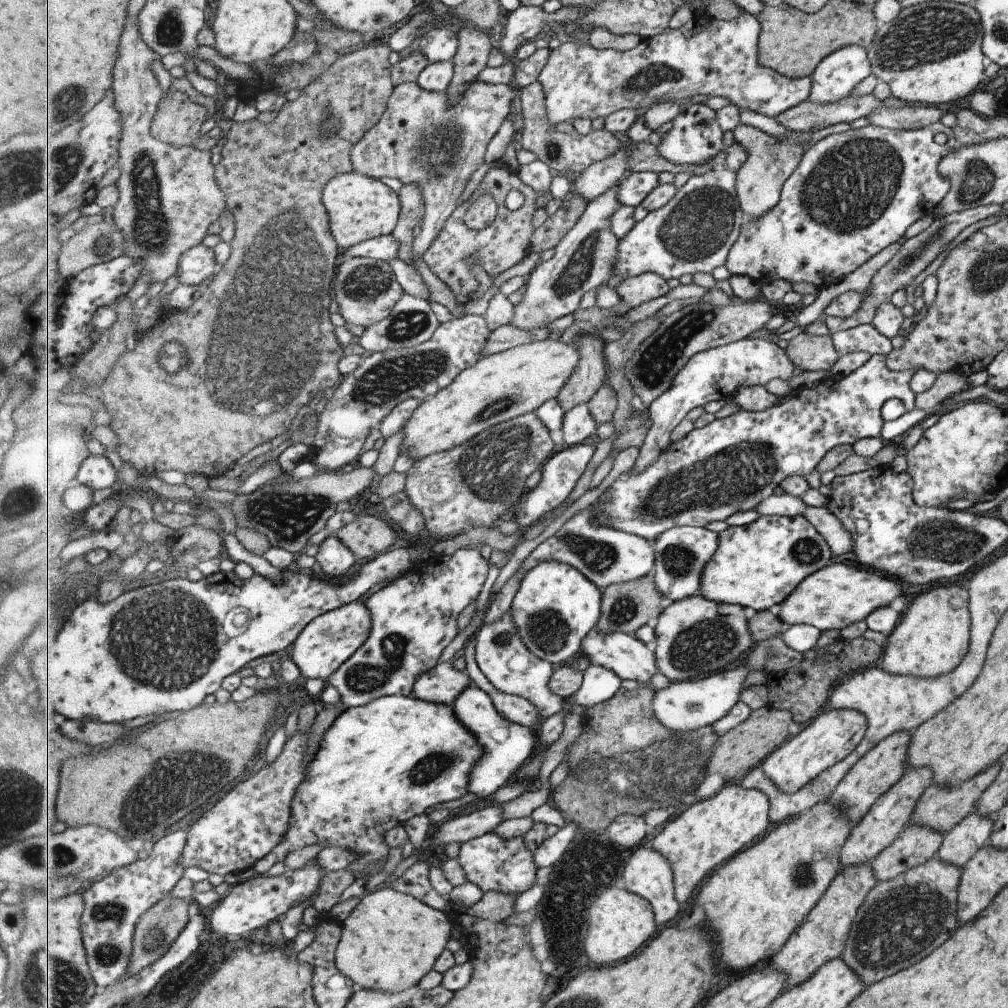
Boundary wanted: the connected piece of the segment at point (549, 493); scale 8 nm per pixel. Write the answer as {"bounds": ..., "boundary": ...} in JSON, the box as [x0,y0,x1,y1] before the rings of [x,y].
{"bounds":[514,444,595,528],"boundary":[[[581,444],[573,447],[564,447],[562,452],[559,452],[553,459],[549,460],[548,464],[545,464],[545,472],[542,473],[542,479],[538,485],[533,488],[533,492],[529,492],[521,504],[515,506],[514,520],[519,524],[521,528],[527,526],[533,526],[535,522],[539,522],[545,514],[550,514],[550,512],[561,506],[569,496],[571,492],[575,490],[577,486],[577,480],[583,476],[583,472],[587,470],[593,454],[595,454],[595,449],[589,444]]]}

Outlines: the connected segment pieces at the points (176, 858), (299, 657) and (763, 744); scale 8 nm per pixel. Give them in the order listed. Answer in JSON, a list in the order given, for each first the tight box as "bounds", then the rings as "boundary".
[{"bounds":[81,830,189,987],"boundary":[[[177,830],[154,842],[148,857],[137,860],[95,883],[88,885],[82,896],[85,900],[81,918],[85,950],[93,979],[99,987],[110,987],[129,975],[133,964],[134,935],[140,919],[161,900],[170,896],[173,888],[184,878],[183,855],[189,832]]]},{"bounds":[288,602,373,683],"boundary":[[[351,602],[341,608],[327,612],[319,616],[313,623],[301,632],[296,643],[291,647],[291,654],[288,658],[299,664],[302,680],[322,679],[327,683],[328,679],[345,664],[351,656],[358,652],[359,648],[366,644],[371,638],[373,630],[373,614],[368,602]]]},{"bounds":[708,706,794,780],"boundary":[[[767,706],[753,710],[746,721],[720,738],[708,764],[709,774],[717,773],[725,780],[743,780],[750,771],[760,767],[774,751],[788,743],[791,722],[794,722],[794,715],[786,709]]]}]

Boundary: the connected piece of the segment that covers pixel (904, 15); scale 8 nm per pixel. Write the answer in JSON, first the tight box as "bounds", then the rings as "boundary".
{"bounds":[866,1,986,106],"boundary":[[[933,1],[931,3],[915,4],[907,8],[901,7],[899,14],[887,22],[887,24],[879,24],[877,34],[871,44],[866,49],[866,58],[870,65],[870,74],[873,74],[878,81],[885,82],[889,86],[890,94],[897,98],[899,101],[902,100],[905,103],[909,102],[922,102],[923,104],[931,104],[934,106],[937,104],[947,104],[947,102],[953,102],[954,100],[961,100],[982,89],[983,83],[986,77],[983,75],[985,69],[985,58],[981,49],[981,40],[983,38],[983,28],[981,27],[981,20],[979,20],[979,14],[977,10],[972,8],[971,5],[957,4],[952,1]]]}

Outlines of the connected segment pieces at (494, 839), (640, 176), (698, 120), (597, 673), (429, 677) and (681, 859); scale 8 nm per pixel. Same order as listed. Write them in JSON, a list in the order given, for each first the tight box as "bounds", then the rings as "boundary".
[{"bounds":[456,833,537,896],"boundary":[[[490,833],[486,836],[468,841],[460,846],[456,861],[466,873],[466,882],[473,882],[481,886],[484,894],[487,892],[505,892],[505,896],[517,896],[527,892],[537,884],[537,858],[535,852],[527,848],[525,838],[505,840],[497,834]]]},{"bounds":[619,171,660,207],"boundary":[[[643,171],[629,173],[619,182],[619,186],[622,205],[637,207],[660,186],[659,174]]]},{"bounds":[657,99,723,164],"boundary":[[[698,99],[680,102],[680,115],[666,127],[665,138],[657,146],[661,156],[665,156],[669,162],[675,164],[707,164],[711,162],[721,150],[723,144],[723,130],[718,122],[717,111],[705,104],[701,104]]]},{"bounds":[572,664,622,710],"boundary":[[[593,664],[584,673],[584,682],[573,697],[572,705],[585,707],[587,710],[599,704],[607,703],[621,689],[622,679],[607,668]]]},{"bounds":[410,659,474,706],"boundary":[[[449,659],[433,668],[432,671],[425,672],[419,678],[419,681],[415,683],[413,693],[410,696],[437,705],[443,704],[451,706],[464,691],[474,684],[472,678],[468,676],[465,670],[458,672],[453,668],[454,661]]]},{"bounds":[648,784,774,904],"boundary":[[[735,784],[724,786],[713,798],[691,801],[686,811],[678,818],[673,818],[648,845],[671,862],[677,880],[677,900],[685,904],[723,862],[764,839],[774,826],[769,820],[770,811],[772,804],[765,792]]]}]

